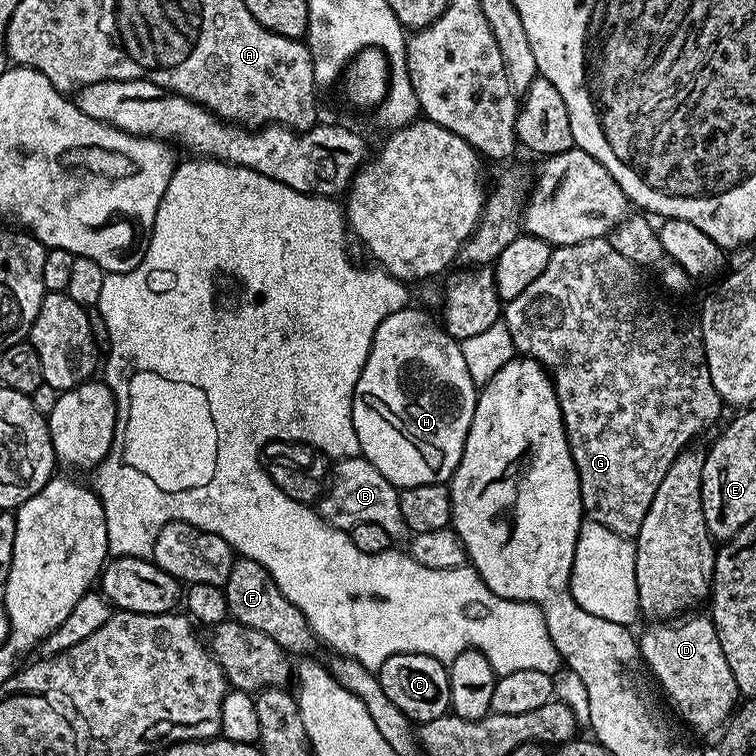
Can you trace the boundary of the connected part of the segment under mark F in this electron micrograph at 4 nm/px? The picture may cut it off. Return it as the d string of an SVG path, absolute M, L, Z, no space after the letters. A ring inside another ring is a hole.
M243 558L237 559L232 565L230 578L224 583L223 589L228 599L229 617L239 622L239 624L244 624L254 630L262 630L262 634L274 638L274 642L278 642L278 646L289 654L295 654L295 652L308 654L311 653L308 651L310 651L312 647L317 647L318 641L316 635L312 633L312 628L308 625L308 620L302 614L302 610L298 610L298 606L294 606L294 602L290 602L290 598L286 598L282 594L282 590L278 590L274 578L258 562L245 560Z

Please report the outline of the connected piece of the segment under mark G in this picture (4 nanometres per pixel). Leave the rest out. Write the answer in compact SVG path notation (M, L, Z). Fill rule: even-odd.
M607 238L562 244L552 248L546 270L502 308L502 322L510 330L513 349L539 360L556 386L570 454L578 470L584 516L629 538L642 530L642 518L676 455L722 409L704 356L703 336L676 320L670 309L656 305L643 275Z

